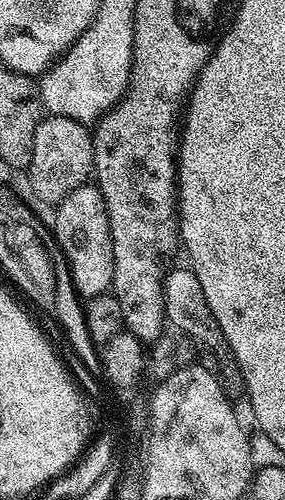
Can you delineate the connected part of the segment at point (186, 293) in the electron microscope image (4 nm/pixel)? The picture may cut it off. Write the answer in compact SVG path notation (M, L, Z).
M183 267L183 269L171 268L163 281L162 295L165 303L166 320L169 326L176 327L192 340L212 351L216 363L214 367L223 391L232 401L238 400L238 397L241 398L245 394L245 385L239 361L233 355L227 340L224 339L224 333L220 330L216 317L212 315L211 308L208 307L204 291L201 290L200 281L196 279L193 270L186 267Z

